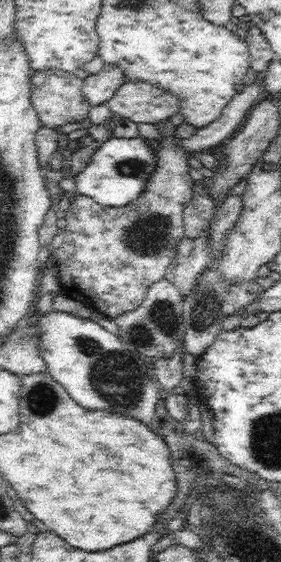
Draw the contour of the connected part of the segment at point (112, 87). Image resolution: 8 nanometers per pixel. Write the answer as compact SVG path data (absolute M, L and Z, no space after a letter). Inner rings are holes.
M106 64L101 72L84 79L83 96L90 106L107 103L110 97L114 95L114 91L125 81L126 76L118 66Z

